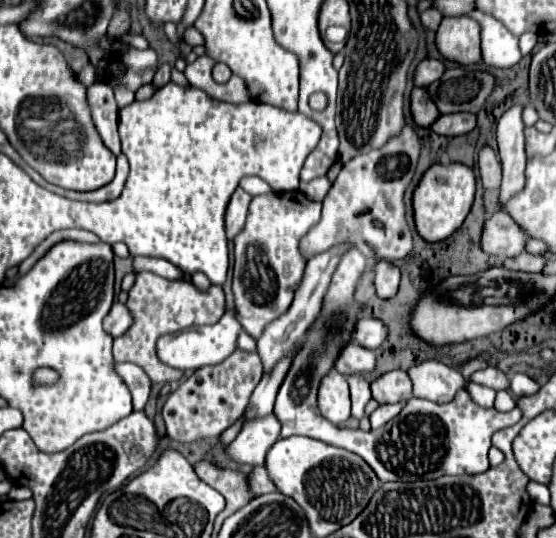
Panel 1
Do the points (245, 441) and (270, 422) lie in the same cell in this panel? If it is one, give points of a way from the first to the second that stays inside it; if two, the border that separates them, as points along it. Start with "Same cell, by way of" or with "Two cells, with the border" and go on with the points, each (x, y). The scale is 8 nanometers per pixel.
Same cell, by way of (248, 442), (258, 429)

